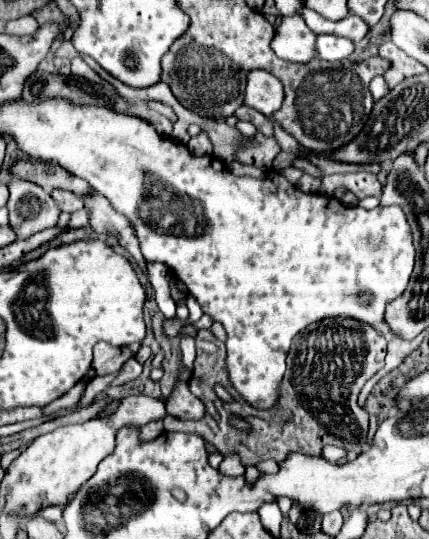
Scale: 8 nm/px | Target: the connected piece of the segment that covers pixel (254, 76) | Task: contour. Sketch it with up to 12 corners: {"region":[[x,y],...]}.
{"region":[[264,70],[248,74],[244,104],[272,116],[284,92]]}

